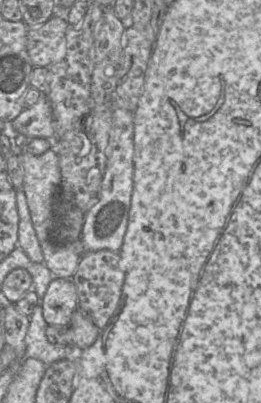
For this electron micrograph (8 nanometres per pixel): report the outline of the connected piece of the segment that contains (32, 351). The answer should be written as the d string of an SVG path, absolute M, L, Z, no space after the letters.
M39 304L30 317L30 324L26 334L25 358L35 358L46 365L64 359L76 359L74 346L56 346L46 337L48 323L43 318L43 309Z

